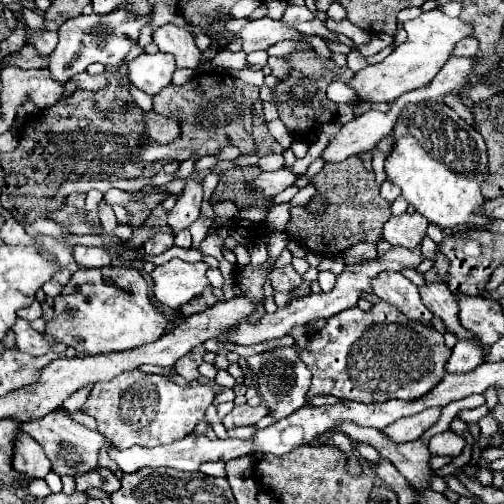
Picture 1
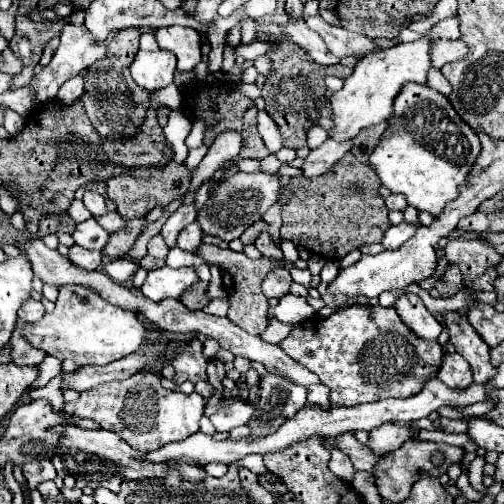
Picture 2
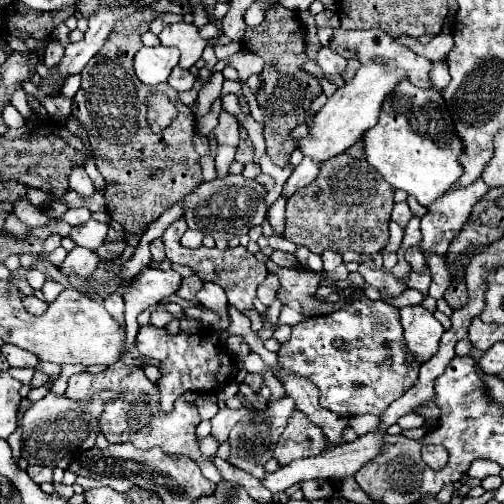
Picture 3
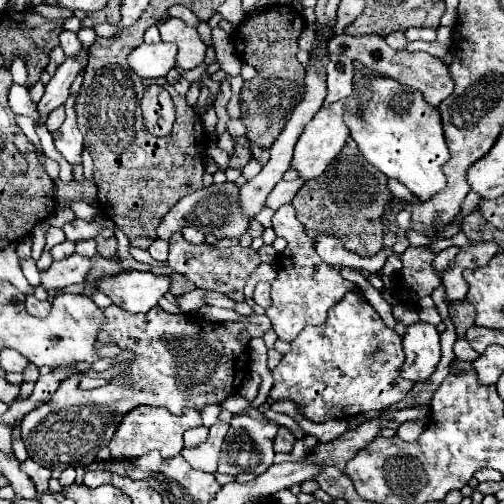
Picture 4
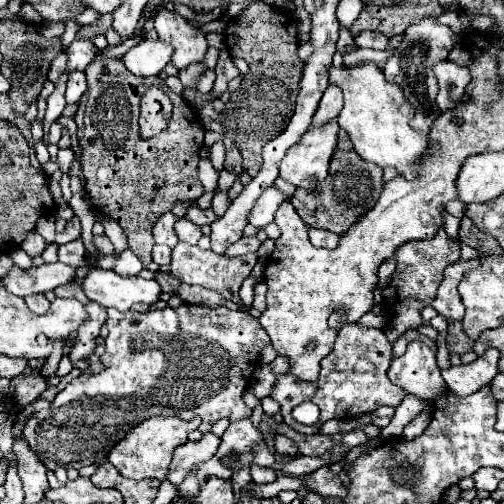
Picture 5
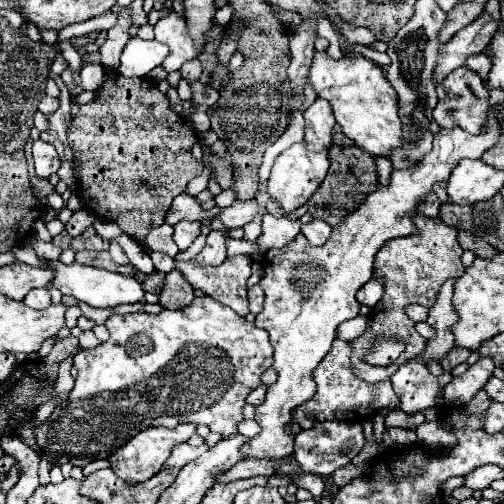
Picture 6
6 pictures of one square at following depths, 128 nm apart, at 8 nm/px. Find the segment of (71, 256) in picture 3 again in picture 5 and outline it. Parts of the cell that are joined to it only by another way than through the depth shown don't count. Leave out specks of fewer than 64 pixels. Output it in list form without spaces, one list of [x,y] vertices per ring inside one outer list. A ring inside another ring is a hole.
[[[62,262],[44,264],[38,268],[32,266],[30,270],[12,266],[10,272],[2,278],[2,284],[10,294],[26,298],[30,294],[46,294],[66,282],[72,282],[74,276],[76,276],[76,268],[66,266]]]

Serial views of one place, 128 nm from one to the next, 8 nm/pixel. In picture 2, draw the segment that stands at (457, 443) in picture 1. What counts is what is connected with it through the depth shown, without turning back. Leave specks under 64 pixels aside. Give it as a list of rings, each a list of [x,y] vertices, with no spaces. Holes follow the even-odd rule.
[[[411,439],[403,444],[398,450],[394,450],[392,454],[386,454],[382,456],[378,462],[376,462],[376,468],[372,474],[374,478],[374,484],[382,496],[382,500],[386,502],[404,502],[404,498],[408,498],[410,490],[412,490],[412,484],[420,478],[420,472],[428,472],[428,476],[434,476],[434,478],[440,478],[450,464],[460,464],[462,462],[462,456],[464,456],[464,448],[462,446],[450,446],[450,444],[442,442],[421,441],[419,439]],[[414,452],[422,452],[422,454],[414,454]],[[432,452],[444,452],[444,464],[440,468],[434,468],[432,462],[430,462],[430,456]]]

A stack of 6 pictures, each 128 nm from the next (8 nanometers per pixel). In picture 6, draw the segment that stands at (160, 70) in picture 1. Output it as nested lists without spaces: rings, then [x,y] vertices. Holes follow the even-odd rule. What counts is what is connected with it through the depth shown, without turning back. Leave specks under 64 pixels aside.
[[[134,36],[124,46],[122,60],[116,72],[126,78],[144,78],[152,68],[160,66],[166,56],[168,56],[168,46],[156,40],[142,40]]]

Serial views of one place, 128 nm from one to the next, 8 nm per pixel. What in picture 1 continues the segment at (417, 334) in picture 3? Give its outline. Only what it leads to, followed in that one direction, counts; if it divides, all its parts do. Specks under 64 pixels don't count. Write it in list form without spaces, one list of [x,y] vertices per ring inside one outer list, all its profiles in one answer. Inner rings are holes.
[[[382,272],[378,278],[372,280],[374,292],[384,302],[396,306],[404,316],[416,320],[424,326],[432,326],[432,312],[422,304],[418,288],[398,272]]]

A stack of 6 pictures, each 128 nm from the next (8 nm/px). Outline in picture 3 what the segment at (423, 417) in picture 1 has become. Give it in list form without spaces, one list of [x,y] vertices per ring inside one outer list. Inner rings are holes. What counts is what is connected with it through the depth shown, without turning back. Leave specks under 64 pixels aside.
[[[368,432],[364,436],[360,436],[356,442],[350,442],[350,444],[338,444],[330,450],[324,450],[320,456],[312,456],[312,458],[302,458],[302,460],[294,460],[286,466],[280,466],[276,472],[266,472],[264,480],[262,480],[262,486],[268,488],[270,492],[284,492],[286,488],[294,486],[294,484],[300,484],[304,480],[312,480],[312,478],[338,478],[342,480],[344,476],[352,476],[356,474],[366,462],[374,460],[374,456],[380,452],[382,448],[382,440],[384,440],[384,434],[380,432]]]

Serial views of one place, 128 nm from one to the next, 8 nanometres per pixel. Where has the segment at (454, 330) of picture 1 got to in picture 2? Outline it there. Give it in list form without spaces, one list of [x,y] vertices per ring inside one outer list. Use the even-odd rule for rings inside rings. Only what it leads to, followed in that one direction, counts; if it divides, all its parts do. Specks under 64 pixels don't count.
[[[444,312],[446,316],[446,328],[450,334],[450,342],[456,346],[456,352],[468,360],[474,372],[476,384],[486,384],[496,376],[496,368],[490,364],[488,356],[488,344],[480,340],[476,330],[468,324],[466,318],[456,316],[456,312]]]

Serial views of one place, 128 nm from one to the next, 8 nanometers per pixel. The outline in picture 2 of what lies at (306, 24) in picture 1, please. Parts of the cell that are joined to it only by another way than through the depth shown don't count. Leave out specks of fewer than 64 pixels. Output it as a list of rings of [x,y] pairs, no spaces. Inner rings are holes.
[[[304,16],[304,22],[308,24],[308,28],[312,28],[314,32],[318,32],[322,36],[328,50],[338,58],[356,56],[356,54],[366,56],[366,54],[376,50],[376,44],[372,38],[368,38],[364,34],[348,32],[344,28],[338,28],[338,26],[332,26],[332,24],[324,22],[322,16],[308,16],[308,18]]]

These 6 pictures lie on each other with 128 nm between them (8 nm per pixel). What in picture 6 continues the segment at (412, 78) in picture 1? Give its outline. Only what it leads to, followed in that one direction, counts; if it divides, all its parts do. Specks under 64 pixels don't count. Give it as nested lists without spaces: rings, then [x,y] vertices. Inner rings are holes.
[[[292,144],[290,148],[286,148],[274,162],[272,166],[272,174],[268,178],[268,194],[274,202],[280,204],[280,208],[284,210],[284,214],[294,212],[298,206],[304,206],[308,202],[308,198],[318,190],[318,186],[322,184],[326,172],[328,172],[328,148],[322,152],[310,152],[306,150],[306,144]]]

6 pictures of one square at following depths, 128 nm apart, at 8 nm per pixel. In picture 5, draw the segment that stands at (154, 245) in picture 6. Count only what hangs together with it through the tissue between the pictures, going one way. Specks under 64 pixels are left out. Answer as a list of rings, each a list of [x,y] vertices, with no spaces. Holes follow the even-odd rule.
[[[166,212],[158,218],[158,222],[154,224],[152,228],[152,236],[154,236],[154,242],[156,244],[166,244],[170,248],[176,246],[176,234],[174,234],[174,222],[176,222],[176,216],[172,212]]]

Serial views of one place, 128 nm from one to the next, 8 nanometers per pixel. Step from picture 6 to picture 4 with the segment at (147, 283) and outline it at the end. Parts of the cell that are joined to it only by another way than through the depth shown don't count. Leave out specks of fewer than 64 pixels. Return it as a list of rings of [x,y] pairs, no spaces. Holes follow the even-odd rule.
[[[170,272],[168,278],[170,278],[170,292],[172,292],[174,296],[182,296],[182,294],[192,292],[192,290],[196,288],[188,278],[184,278],[184,276],[176,274],[176,272]]]

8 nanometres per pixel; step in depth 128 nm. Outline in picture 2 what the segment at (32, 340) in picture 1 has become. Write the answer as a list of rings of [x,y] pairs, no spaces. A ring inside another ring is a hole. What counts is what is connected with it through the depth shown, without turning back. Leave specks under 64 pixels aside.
[[[18,330],[12,332],[12,338],[10,338],[10,356],[12,356],[12,362],[18,364],[18,366],[38,366],[42,360],[44,360],[44,352],[38,350],[38,348],[32,348],[28,344],[26,338],[22,338],[18,334]]]

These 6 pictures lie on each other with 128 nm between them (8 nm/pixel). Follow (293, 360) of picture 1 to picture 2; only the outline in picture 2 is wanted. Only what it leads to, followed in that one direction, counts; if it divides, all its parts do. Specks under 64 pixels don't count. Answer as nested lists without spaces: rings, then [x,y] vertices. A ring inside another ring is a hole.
[[[266,374],[264,378],[262,378],[262,390],[260,390],[260,396],[258,396],[258,402],[256,402],[256,412],[254,412],[254,418],[250,420],[250,424],[248,424],[248,428],[250,428],[250,436],[248,436],[248,440],[252,438],[252,436],[266,436],[268,432],[276,432],[276,428],[280,428],[280,424],[284,424],[284,420],[288,420],[288,416],[294,416],[300,408],[304,408],[304,404],[306,404],[306,388],[304,386],[298,386],[298,384],[292,384],[290,380],[286,380],[286,378],[278,378],[276,374]]]

